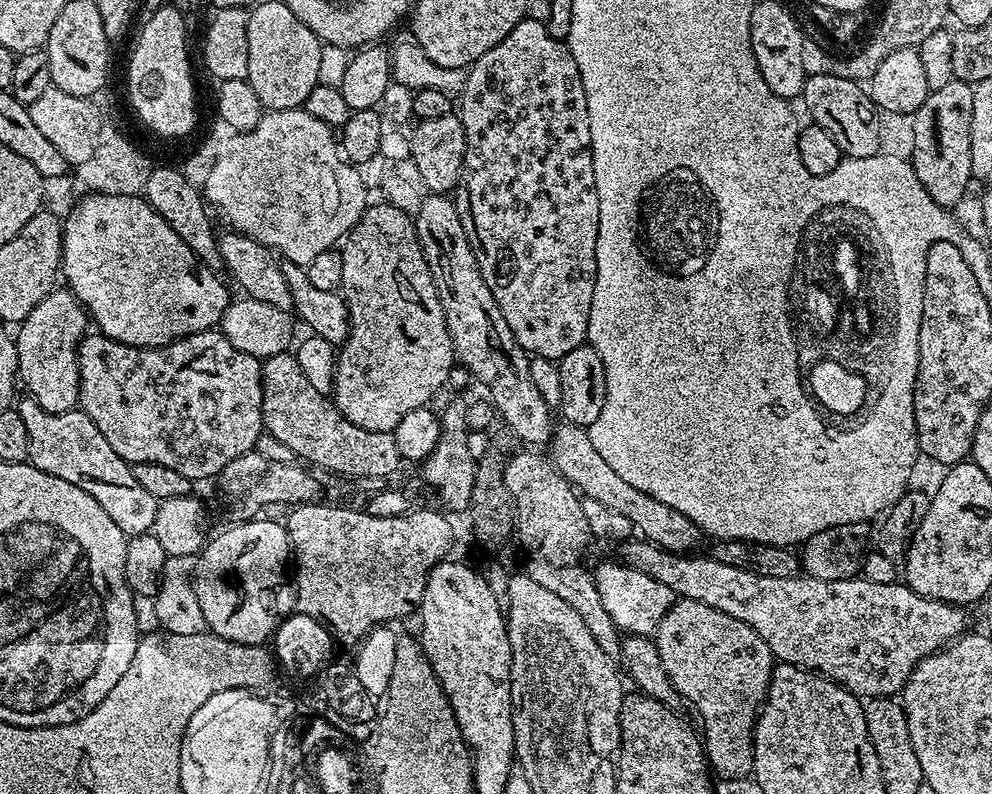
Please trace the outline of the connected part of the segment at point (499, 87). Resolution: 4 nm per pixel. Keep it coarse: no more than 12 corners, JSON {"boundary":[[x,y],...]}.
{"boundary":[[567,43],[467,69],[454,203],[506,326],[588,339],[598,190]]}

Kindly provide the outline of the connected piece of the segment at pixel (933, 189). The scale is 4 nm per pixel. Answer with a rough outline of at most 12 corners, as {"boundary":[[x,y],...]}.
{"boundary":[[953,79],[914,114],[912,169],[952,210],[974,180],[972,85]]}

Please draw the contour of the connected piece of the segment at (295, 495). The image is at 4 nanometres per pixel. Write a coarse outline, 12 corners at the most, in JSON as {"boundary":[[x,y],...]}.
{"boundary":[[260,450],[234,458],[218,477],[231,519],[271,504],[319,497],[307,467]]}

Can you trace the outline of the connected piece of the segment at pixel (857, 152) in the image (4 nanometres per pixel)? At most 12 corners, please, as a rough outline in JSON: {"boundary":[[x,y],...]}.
{"boundary":[[816,72],[802,101],[845,157],[881,151],[878,109],[859,83]]}

